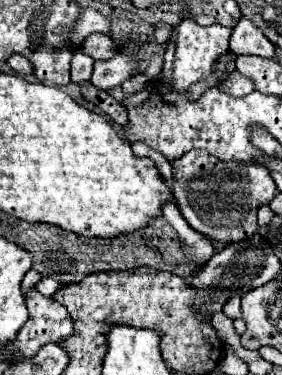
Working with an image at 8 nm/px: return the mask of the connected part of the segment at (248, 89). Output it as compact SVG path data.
M232 71L228 75L228 79L220 85L220 89L236 95L236 97L242 97L242 95L248 95L254 91L254 81L246 75L242 75L240 71Z

